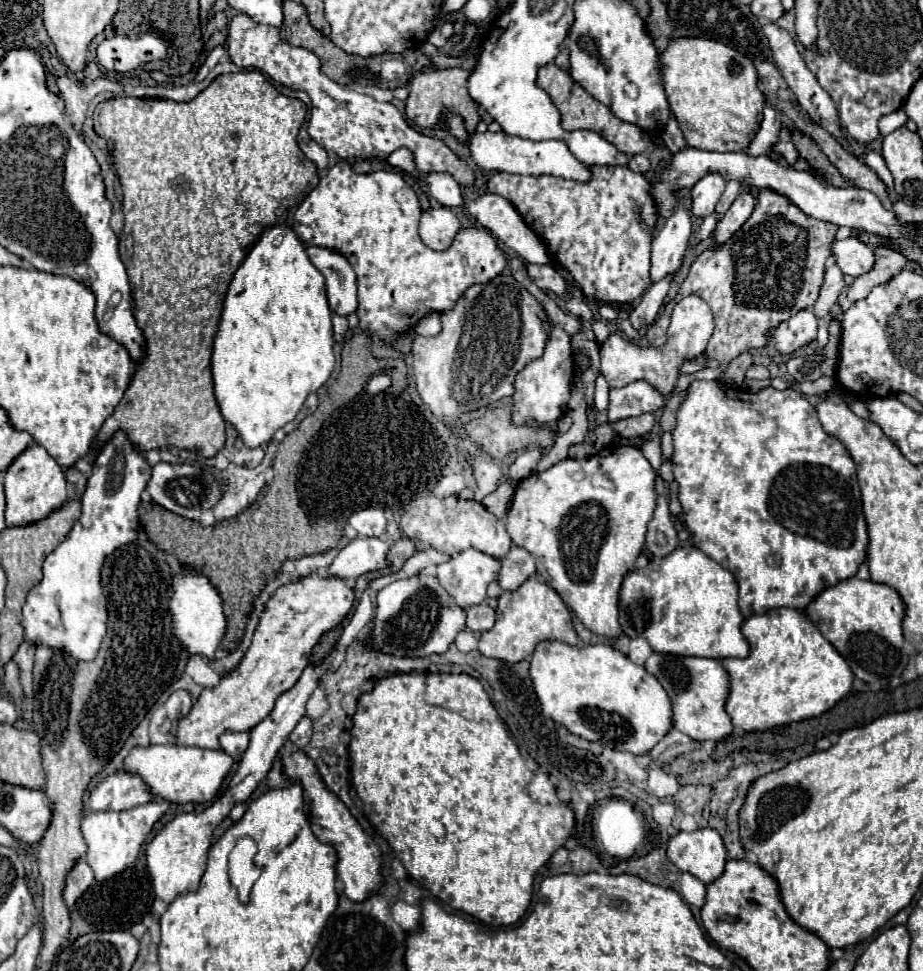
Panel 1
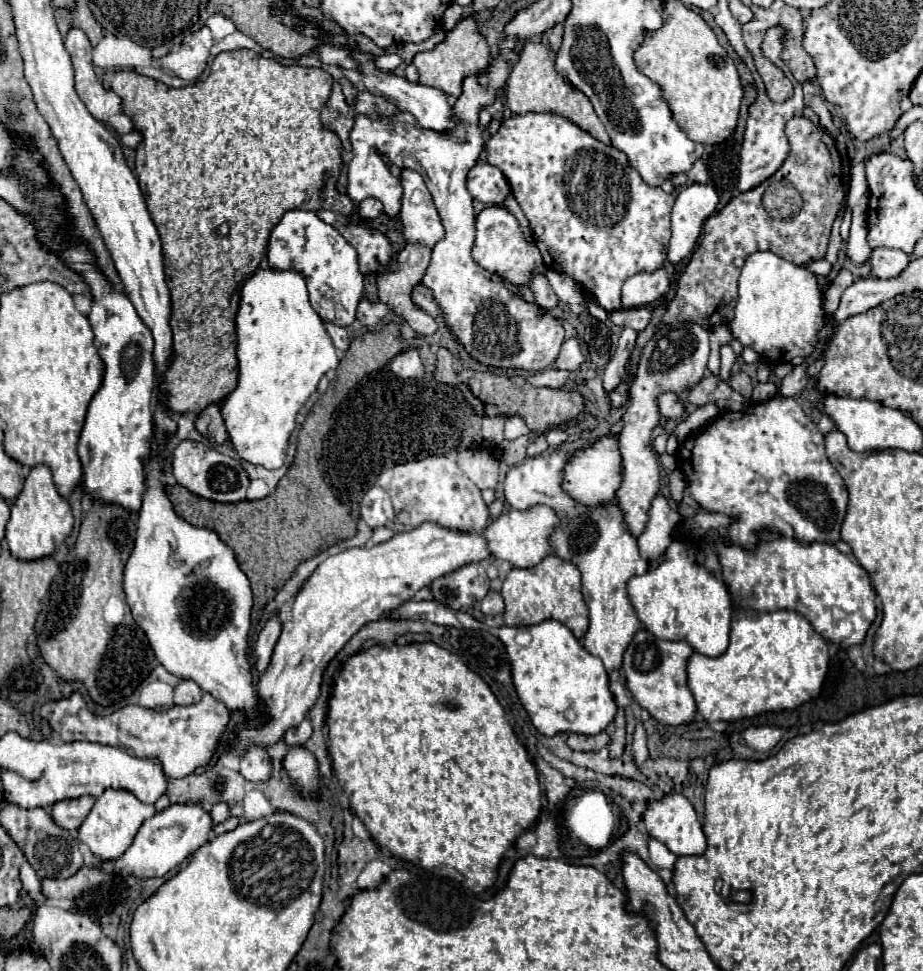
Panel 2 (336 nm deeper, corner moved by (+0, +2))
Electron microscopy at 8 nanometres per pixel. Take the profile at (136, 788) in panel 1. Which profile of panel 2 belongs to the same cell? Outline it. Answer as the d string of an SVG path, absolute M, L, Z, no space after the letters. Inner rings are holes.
M81 796L79 800L61 800L59 804L53 806L53 820L65 828L65 830L77 830L79 824L87 818L87 812L91 812L95 804L93 796Z

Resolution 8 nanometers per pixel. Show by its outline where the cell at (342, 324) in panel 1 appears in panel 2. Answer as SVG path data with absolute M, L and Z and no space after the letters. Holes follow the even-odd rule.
M325 322L325 328L327 328L327 332L329 332L329 336L331 336L333 344L335 344L335 348L339 348L339 350L347 350L347 348L349 348L351 336L349 336L347 328L337 326L337 324L333 324L333 322Z

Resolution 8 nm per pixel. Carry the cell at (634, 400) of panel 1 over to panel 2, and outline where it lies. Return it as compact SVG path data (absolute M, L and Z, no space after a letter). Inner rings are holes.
M663 392L663 396L659 396L659 410L665 418L681 418L683 408L685 408L685 404L681 402L681 398L677 394Z

